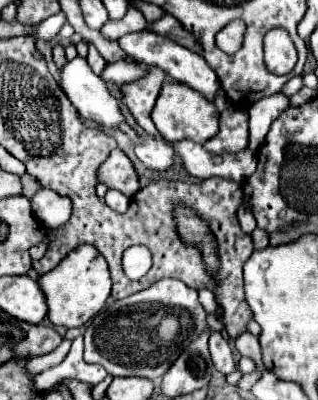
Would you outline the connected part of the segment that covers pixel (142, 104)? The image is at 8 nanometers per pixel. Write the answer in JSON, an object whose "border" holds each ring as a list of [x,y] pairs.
{"border":[[[152,65],[152,67],[146,67],[146,77],[120,85],[124,105],[130,109],[136,123],[146,133],[152,133],[152,135],[158,135],[158,131],[150,119],[150,113],[164,81],[166,81],[166,73],[162,73],[160,69],[154,69]]]}

